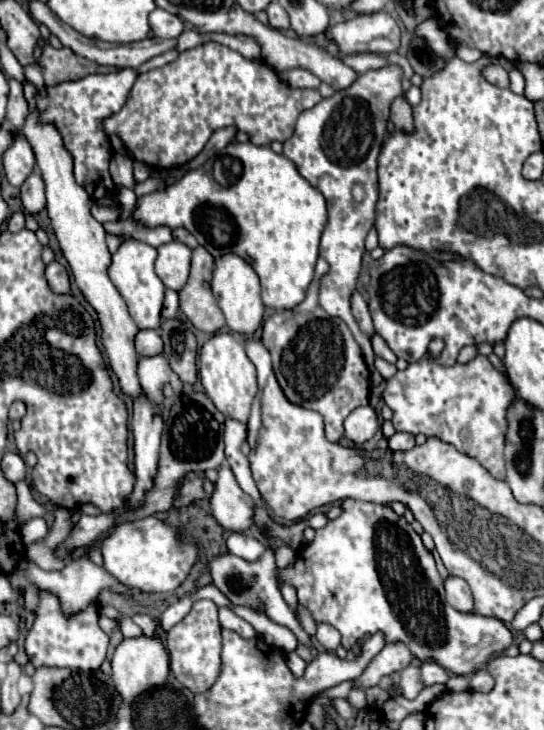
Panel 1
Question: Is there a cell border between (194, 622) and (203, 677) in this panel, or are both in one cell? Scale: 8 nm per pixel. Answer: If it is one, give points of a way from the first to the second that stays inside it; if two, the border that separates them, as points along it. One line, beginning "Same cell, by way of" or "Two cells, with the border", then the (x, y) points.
Same cell, by way of (195, 653)

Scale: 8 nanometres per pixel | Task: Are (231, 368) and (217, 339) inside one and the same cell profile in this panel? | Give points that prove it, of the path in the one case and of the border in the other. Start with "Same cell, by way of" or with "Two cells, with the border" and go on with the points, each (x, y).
Same cell, by way of (225, 354)

